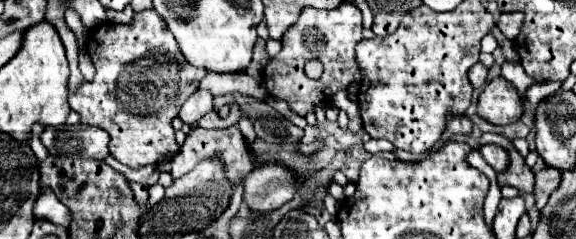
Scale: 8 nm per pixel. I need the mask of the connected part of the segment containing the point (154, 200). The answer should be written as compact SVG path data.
M159 183L149 188L149 200L145 204L146 212L149 212L156 204L162 201L164 198L165 188Z

